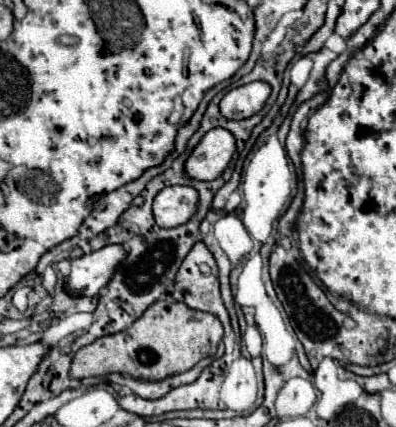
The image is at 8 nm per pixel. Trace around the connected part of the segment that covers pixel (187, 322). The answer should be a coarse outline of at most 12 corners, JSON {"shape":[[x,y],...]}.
{"shape":[[159,300],[83,346],[71,376],[157,382],[215,356],[219,318]]}

